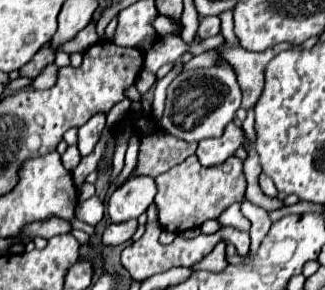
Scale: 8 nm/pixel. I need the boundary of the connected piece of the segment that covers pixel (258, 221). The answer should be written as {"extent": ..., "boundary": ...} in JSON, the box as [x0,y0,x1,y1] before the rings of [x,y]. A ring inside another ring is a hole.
{"extent":[242,199,272,257],"boundary":[[[248,199],[242,201],[242,215],[252,221],[252,229],[250,229],[252,243],[250,243],[250,251],[248,251],[248,257],[252,257],[258,251],[258,247],[260,247],[262,239],[266,237],[266,233],[268,233],[268,229],[270,229],[272,223],[268,219],[268,213],[264,209],[256,207],[254,203],[250,203]]]}

